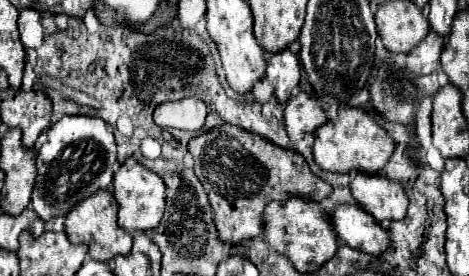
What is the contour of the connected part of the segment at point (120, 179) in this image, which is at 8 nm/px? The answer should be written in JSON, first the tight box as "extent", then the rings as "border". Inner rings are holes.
{"extent":[114,158,164,234],"border":[[[126,158],[120,170],[114,174],[114,198],[118,202],[118,224],[130,234],[154,230],[164,216],[164,182],[158,174],[146,170],[138,160]]]}

